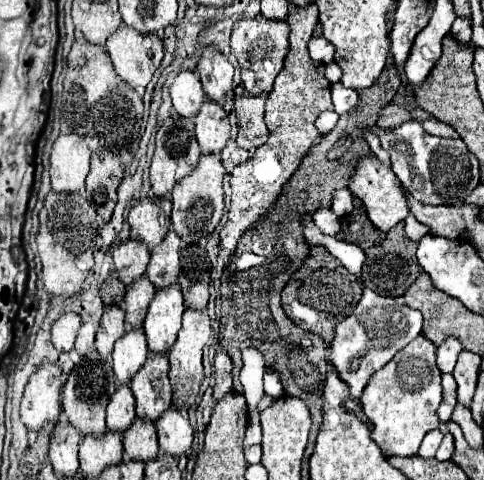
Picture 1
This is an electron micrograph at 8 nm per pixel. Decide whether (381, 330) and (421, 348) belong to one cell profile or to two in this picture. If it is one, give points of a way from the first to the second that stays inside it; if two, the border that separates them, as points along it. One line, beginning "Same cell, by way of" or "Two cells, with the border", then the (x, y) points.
Two cells, with the border (359, 401), (370, 378), (386, 366), (414, 338), (422, 335)

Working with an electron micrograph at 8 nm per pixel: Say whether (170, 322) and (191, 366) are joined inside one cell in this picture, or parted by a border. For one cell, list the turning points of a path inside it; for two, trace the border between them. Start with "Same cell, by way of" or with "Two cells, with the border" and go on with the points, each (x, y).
Two cells, with the border (167, 355), (170, 353), (170, 350), (174, 347), (178, 334), (180, 333), (182, 327), (182, 318), (185, 309)

